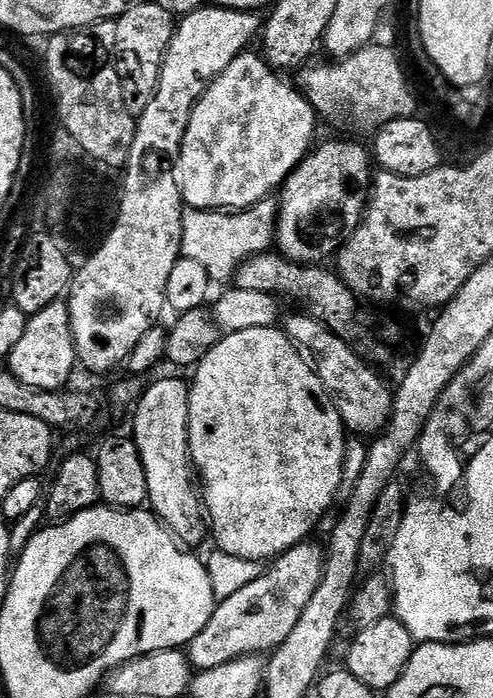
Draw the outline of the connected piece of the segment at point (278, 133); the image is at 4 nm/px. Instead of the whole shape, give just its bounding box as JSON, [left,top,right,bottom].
[170,50,318,212]

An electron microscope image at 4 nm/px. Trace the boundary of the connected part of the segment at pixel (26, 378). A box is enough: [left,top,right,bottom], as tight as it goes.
[6,299,78,392]

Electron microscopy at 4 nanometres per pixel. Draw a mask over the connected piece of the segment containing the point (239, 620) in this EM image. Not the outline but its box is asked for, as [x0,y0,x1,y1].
[186,543,325,669]

